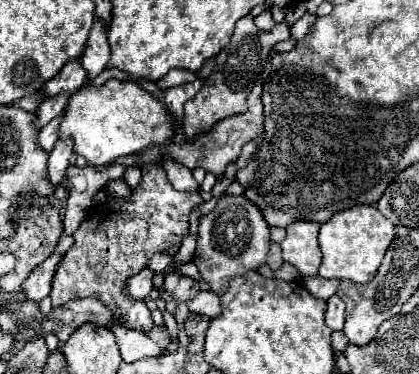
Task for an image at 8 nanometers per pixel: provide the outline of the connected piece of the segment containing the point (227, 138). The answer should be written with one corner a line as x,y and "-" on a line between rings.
255,85
255,87
253,87
253,91
249,93
247,101
249,101
249,109
247,109
247,113
243,113
243,115
235,115
235,117
227,117
227,119
219,121
209,133
195,137
195,141
185,141
183,145
175,145
175,143
167,145
167,153
165,153
165,157
171,157
171,159
183,163
183,165
189,167
189,169
203,167
207,173
223,175
227,163
239,157
241,147
243,147
249,139
253,139
253,137
261,137
261,133
263,133
261,85

